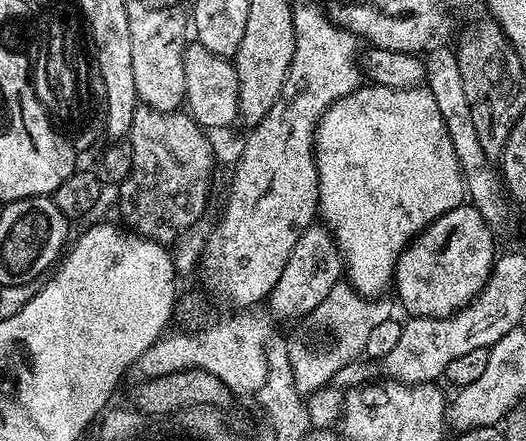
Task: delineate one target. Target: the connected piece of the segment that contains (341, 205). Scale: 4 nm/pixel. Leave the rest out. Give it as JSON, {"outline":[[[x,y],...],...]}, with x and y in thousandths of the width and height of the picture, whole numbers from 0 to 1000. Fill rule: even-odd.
{"outline":[[[705,188],[675,202],[671,211],[660,211],[643,222],[635,236],[618,252],[601,286],[597,304],[597,336],[601,340],[601,383],[608,390],[608,469],[606,490],[625,528],[639,542],[639,556],[646,562],[646,580],[654,587],[658,637],[663,637],[692,678],[715,678],[732,662],[730,655],[747,644],[753,599],[783,540],[806,526],[806,517],[825,506],[848,478],[884,463],[886,440],[880,392],[873,379],[871,356],[863,342],[863,329],[856,315],[856,302],[844,277],[844,252],[838,231],[808,197],[787,202],[751,202],[749,197],[726,197]]]}

